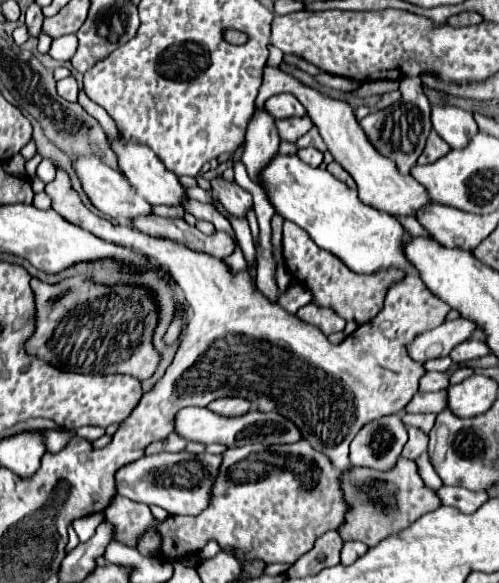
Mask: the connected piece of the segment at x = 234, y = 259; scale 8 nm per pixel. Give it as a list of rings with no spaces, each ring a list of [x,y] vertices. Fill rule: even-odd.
[[[236,247],[234,252],[224,258],[223,261],[228,265],[228,269],[234,269],[234,271],[236,271],[236,269],[238,269],[238,271],[244,270],[247,266],[242,250],[239,247]]]

